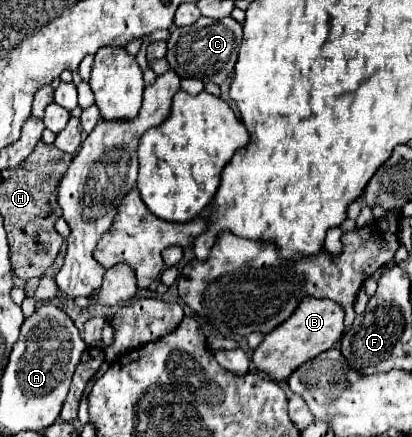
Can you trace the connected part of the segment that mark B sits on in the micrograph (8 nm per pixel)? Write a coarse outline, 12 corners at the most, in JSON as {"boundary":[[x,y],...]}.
{"boundary":[[306,297],[256,347],[254,365],[286,381],[328,351],[344,309]]}

